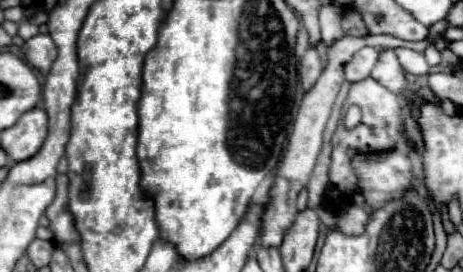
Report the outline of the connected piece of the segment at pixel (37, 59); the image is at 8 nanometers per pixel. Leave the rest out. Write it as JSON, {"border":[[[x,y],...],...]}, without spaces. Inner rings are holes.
{"border":[[[39,33],[39,35],[31,37],[29,41],[25,41],[21,51],[23,51],[25,59],[35,69],[39,69],[43,75],[49,73],[53,61],[57,59],[57,47],[55,47],[53,39],[49,35],[43,35],[43,33]]]}

